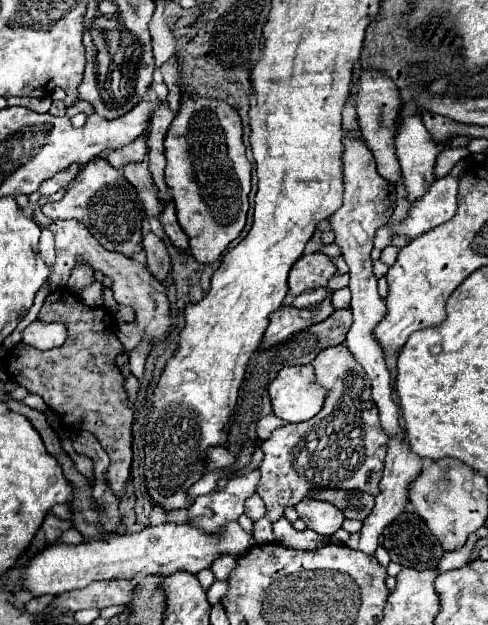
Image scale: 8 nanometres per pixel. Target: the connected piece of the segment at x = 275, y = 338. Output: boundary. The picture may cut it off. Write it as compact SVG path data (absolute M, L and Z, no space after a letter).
M327 297L315 309L295 309L293 305L283 305L281 309L277 309L271 315L271 325L265 331L257 353L267 351L267 349L279 345L281 341L287 341L291 335L295 335L295 333L299 333L315 323L325 321L333 311L335 309L331 305L331 297Z

